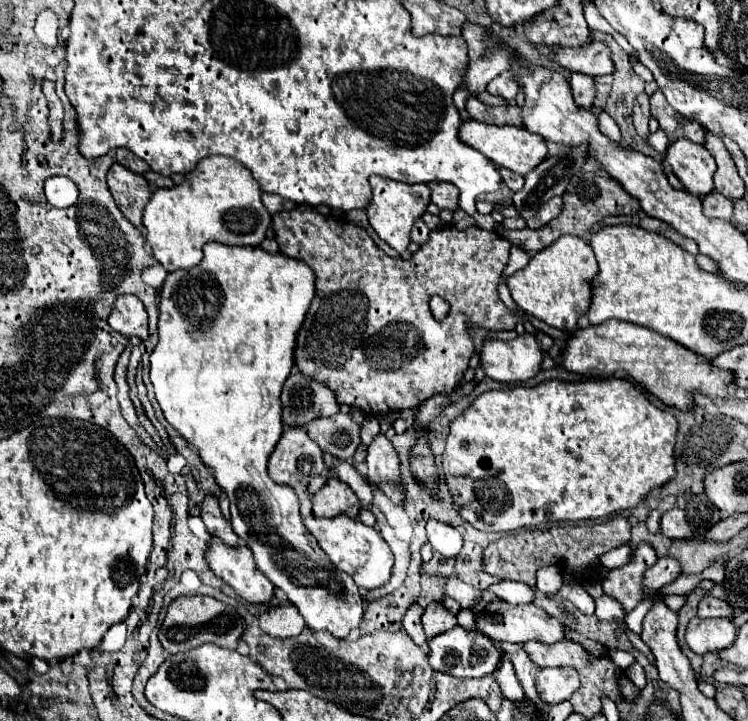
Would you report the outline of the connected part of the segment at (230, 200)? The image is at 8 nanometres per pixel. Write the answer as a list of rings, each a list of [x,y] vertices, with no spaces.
[[[206,157],[200,161],[194,171],[190,171],[184,183],[170,189],[156,189],[150,197],[142,223],[146,229],[146,241],[152,247],[152,257],[164,265],[168,273],[176,269],[190,269],[202,259],[202,245],[216,241],[222,245],[260,245],[270,227],[270,213],[260,201],[260,187],[246,167],[230,157]]]

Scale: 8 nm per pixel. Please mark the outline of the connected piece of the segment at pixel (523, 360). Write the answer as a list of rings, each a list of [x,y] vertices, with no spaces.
[[[524,333],[514,341],[488,339],[480,349],[480,365],[486,377],[500,383],[522,383],[540,371],[542,351],[534,335]]]

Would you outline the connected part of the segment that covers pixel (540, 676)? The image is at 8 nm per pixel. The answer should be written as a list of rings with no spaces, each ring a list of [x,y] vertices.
[[[540,669],[536,673],[536,689],[544,703],[556,705],[566,701],[580,685],[574,669]]]

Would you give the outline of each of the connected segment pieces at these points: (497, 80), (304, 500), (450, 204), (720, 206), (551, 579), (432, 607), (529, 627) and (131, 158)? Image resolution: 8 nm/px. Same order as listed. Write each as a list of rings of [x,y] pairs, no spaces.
[[[500,73],[498,77],[494,77],[490,83],[488,83],[488,87],[486,87],[486,91],[488,93],[492,93],[492,95],[500,95],[500,97],[504,97],[506,101],[514,101],[514,97],[516,97],[516,93],[518,93],[518,85],[514,83],[514,79],[512,79],[512,73]]]
[[[290,427],[290,429],[284,429],[276,449],[272,451],[270,459],[268,459],[268,475],[272,481],[276,483],[284,483],[284,485],[290,485],[298,499],[300,499],[300,515],[302,517],[308,517],[312,515],[312,495],[308,493],[308,483],[314,475],[320,475],[324,469],[324,463],[322,463],[322,449],[306,435],[306,429],[304,427]]]
[[[432,181],[428,183],[432,189],[430,203],[434,203],[438,209],[450,209],[454,211],[458,207],[458,189],[452,183],[442,183],[442,181]]]
[[[708,193],[706,197],[702,197],[702,205],[704,205],[704,213],[710,219],[726,219],[732,221],[732,203],[728,197],[722,197],[720,193]]]
[[[543,566],[536,573],[536,588],[545,595],[559,591],[563,585],[562,571],[558,566]]]
[[[432,601],[422,615],[422,625],[428,639],[456,627],[456,615],[452,615],[440,601]]]
[[[490,603],[488,613],[480,615],[476,613],[476,625],[478,631],[486,633],[488,637],[494,637],[494,641],[510,641],[510,643],[524,643],[524,641],[540,641],[546,645],[554,645],[558,641],[566,639],[564,627],[560,619],[550,617],[544,609],[528,603],[528,605],[508,605],[508,603]]]
[[[116,149],[116,151],[114,151],[114,159],[116,159],[118,163],[126,165],[128,169],[132,169],[134,173],[144,173],[144,171],[148,171],[146,161],[142,161],[142,159],[136,157],[134,153],[130,153],[128,149]]]

